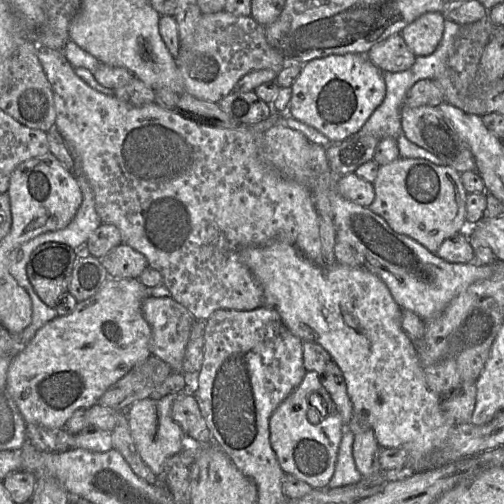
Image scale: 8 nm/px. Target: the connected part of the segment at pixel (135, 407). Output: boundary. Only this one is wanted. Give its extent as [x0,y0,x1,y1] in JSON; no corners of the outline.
[126,394,188,477]

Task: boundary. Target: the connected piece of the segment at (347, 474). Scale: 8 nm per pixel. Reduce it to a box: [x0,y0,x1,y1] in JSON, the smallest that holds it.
[328,430,363,489]

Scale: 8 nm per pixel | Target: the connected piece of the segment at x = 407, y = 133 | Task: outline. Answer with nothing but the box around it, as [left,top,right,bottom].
[400,106,475,173]

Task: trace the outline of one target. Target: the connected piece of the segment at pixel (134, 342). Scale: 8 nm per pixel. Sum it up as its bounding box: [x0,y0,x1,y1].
[7,278,152,428]

